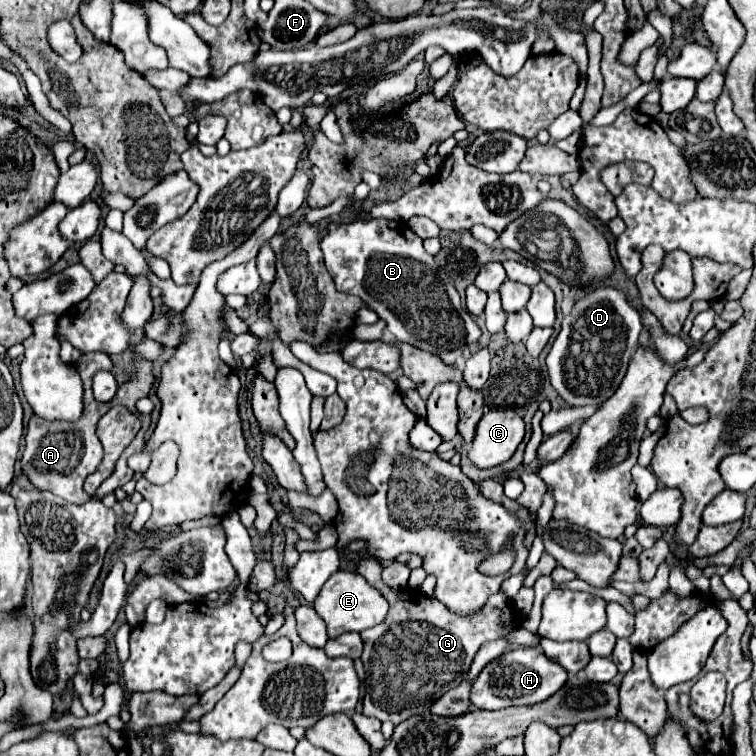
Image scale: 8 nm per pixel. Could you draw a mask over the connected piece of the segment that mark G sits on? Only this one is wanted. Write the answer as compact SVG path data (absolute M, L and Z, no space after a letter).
M340 552L340 556L348 560L350 566L354 566L354 570L376 586L390 602L386 620L360 632L364 640L362 664L366 670L362 712L378 718L380 722L390 720L400 724L414 714L426 712L434 700L462 682L462 676L466 676L474 654L484 642L502 638L518 626L518 614L512 606L512 600L508 600L502 592L490 596L482 610L476 610L470 616L458 616L452 610L446 610L442 602L424 596L420 590L396 590L384 584L380 576L382 564L376 558L354 562L344 552Z

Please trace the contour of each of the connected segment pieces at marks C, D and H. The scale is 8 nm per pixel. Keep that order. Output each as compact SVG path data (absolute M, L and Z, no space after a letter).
M490 410L476 426L468 458L478 468L492 468L512 458L524 438L524 420L514 410Z
M592 286L590 294L576 302L572 314L564 318L562 330L546 356L550 382L564 402L570 406L604 404L618 390L628 370L640 330L640 316L622 292L608 286Z
M514 648L498 656L496 660L488 662L478 678L472 682L470 690L470 704L482 710L500 710L508 706L526 706L536 704L552 696L562 684L566 682L566 670L548 660L542 650L536 648Z

